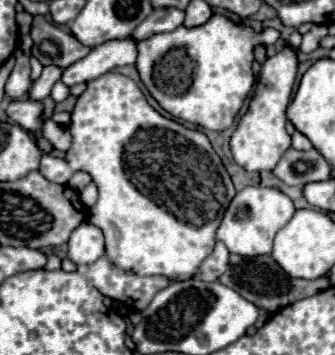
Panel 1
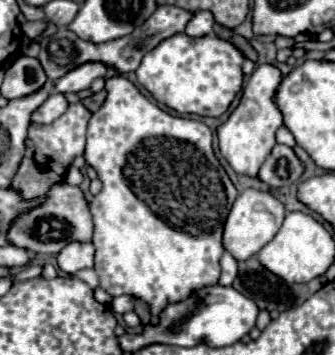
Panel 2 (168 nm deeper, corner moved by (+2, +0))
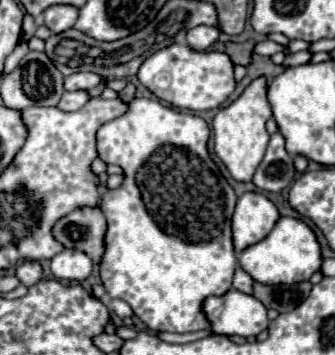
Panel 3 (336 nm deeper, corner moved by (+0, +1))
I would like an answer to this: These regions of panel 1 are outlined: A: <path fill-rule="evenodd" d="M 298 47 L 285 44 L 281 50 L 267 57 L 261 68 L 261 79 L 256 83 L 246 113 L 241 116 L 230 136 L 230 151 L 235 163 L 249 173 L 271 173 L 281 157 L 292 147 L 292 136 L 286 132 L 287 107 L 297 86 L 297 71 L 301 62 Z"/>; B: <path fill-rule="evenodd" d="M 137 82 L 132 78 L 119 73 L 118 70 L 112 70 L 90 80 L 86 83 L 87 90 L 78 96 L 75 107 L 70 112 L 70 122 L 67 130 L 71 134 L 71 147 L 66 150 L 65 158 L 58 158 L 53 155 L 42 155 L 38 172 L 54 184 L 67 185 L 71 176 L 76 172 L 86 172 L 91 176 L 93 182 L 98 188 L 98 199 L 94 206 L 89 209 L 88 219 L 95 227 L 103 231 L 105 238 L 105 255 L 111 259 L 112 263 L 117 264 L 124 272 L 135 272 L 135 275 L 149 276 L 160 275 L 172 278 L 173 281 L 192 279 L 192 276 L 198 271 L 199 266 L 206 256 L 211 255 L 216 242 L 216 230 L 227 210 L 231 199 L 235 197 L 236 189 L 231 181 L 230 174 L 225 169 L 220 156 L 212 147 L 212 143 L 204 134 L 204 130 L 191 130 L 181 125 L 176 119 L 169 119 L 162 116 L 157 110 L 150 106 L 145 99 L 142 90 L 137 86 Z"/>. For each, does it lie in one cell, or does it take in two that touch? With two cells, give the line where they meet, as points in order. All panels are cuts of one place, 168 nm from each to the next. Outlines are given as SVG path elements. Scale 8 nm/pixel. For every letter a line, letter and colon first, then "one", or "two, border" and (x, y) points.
A: one
B: one

